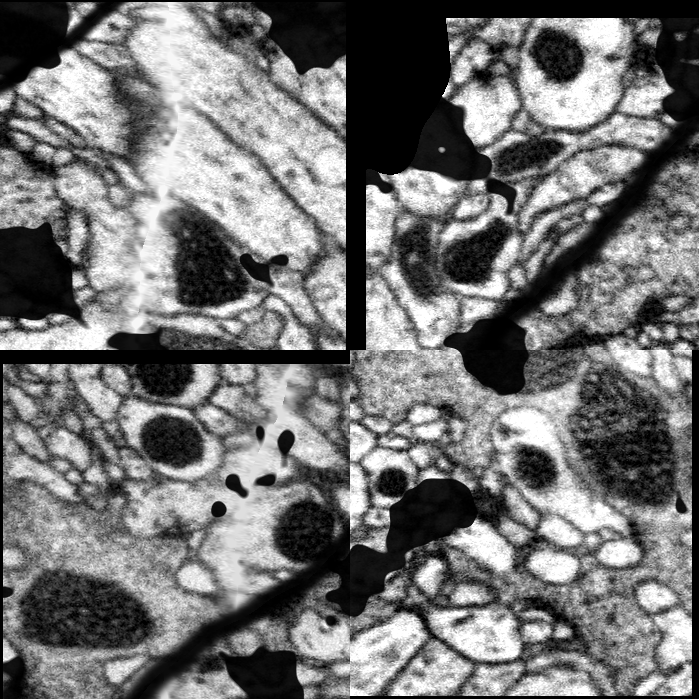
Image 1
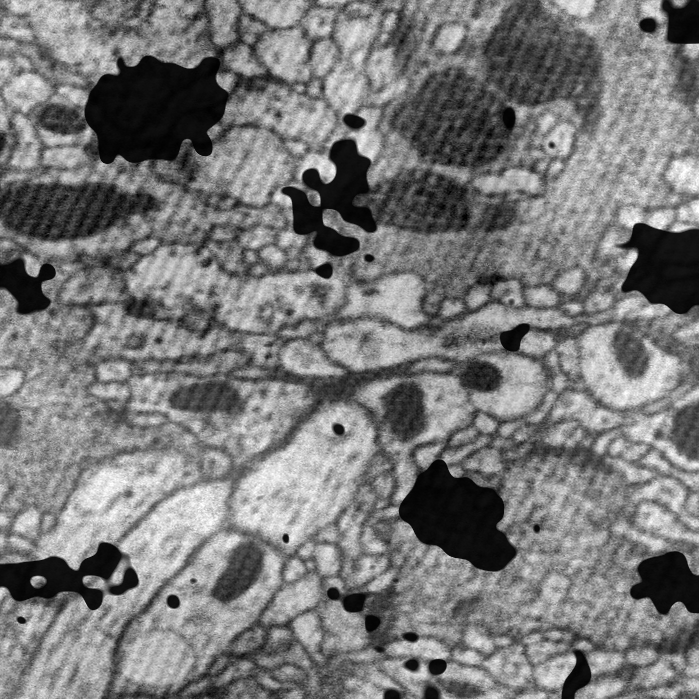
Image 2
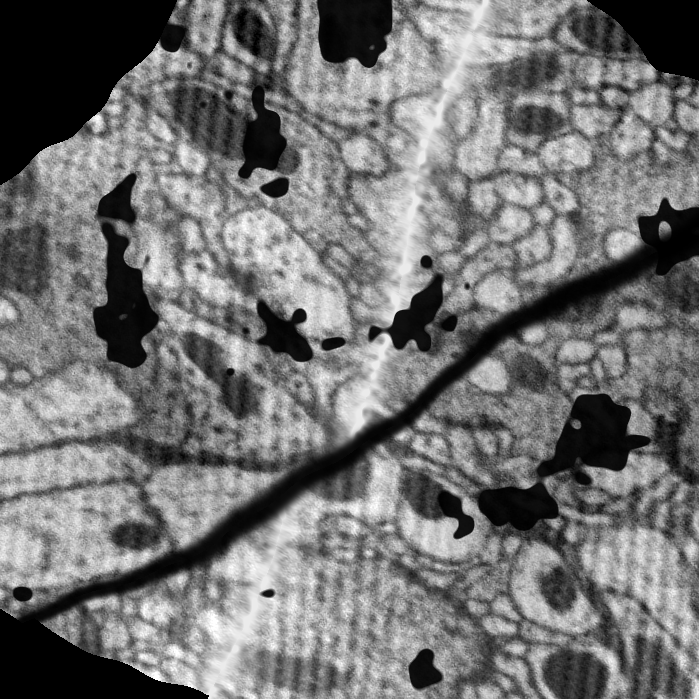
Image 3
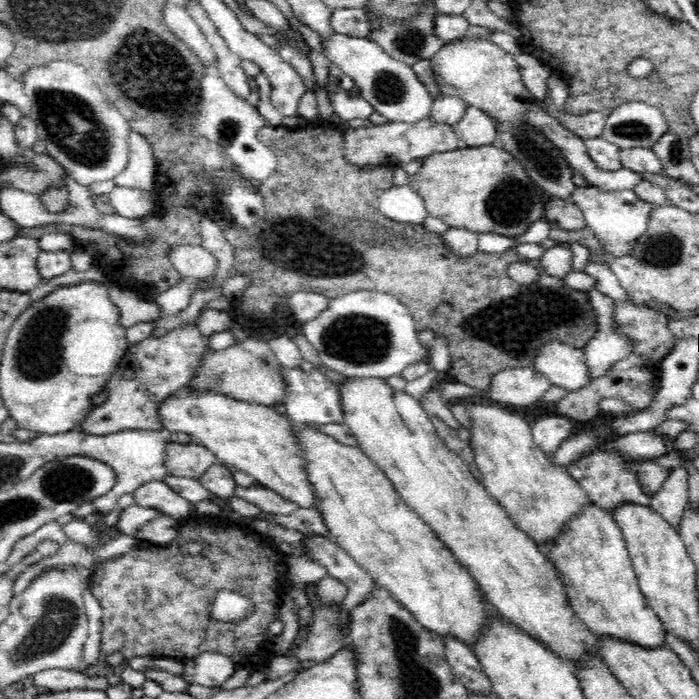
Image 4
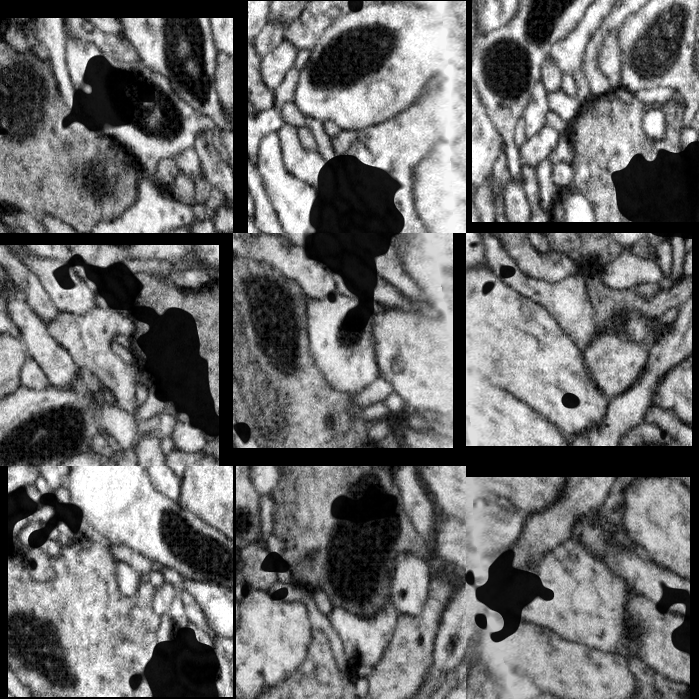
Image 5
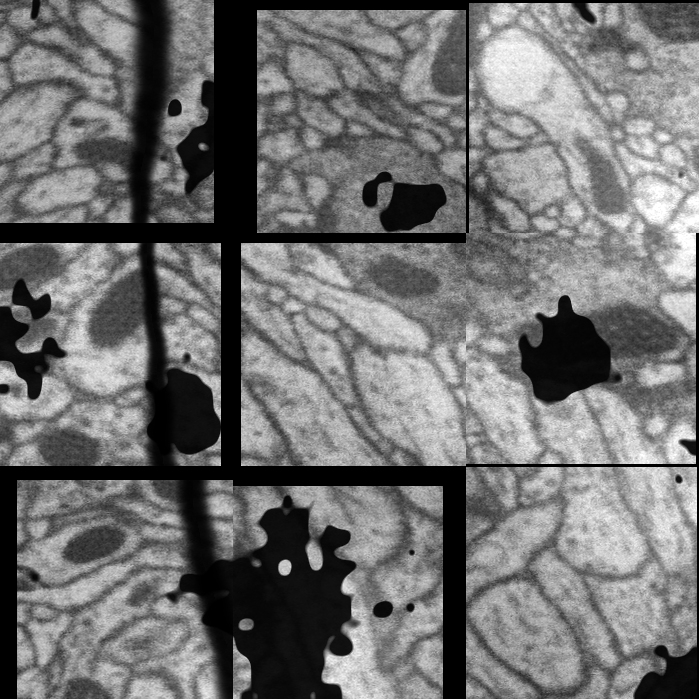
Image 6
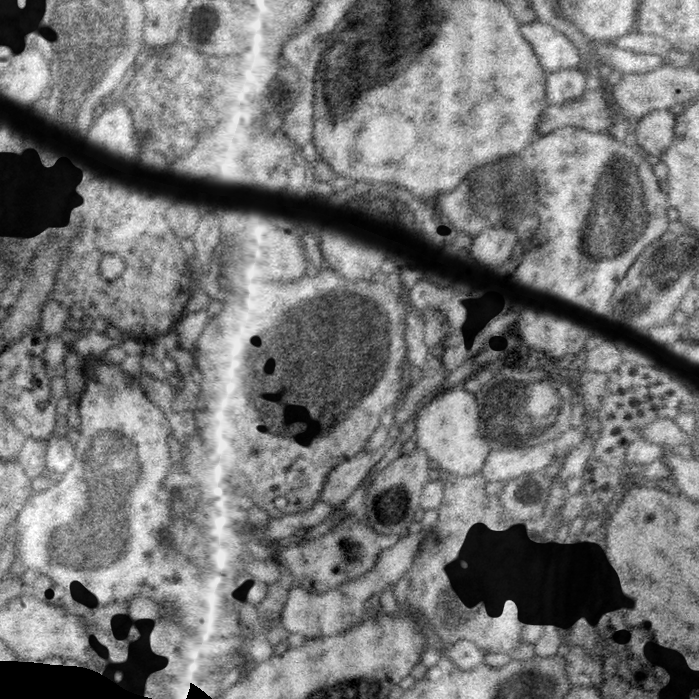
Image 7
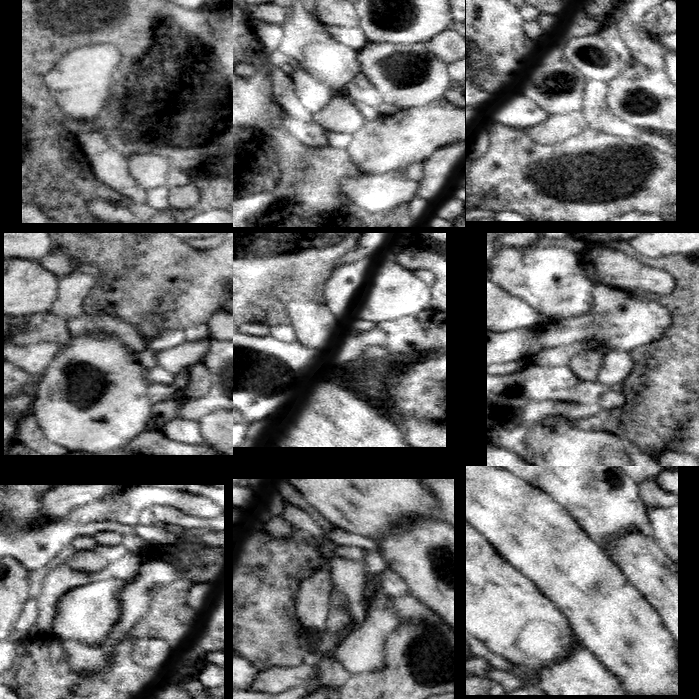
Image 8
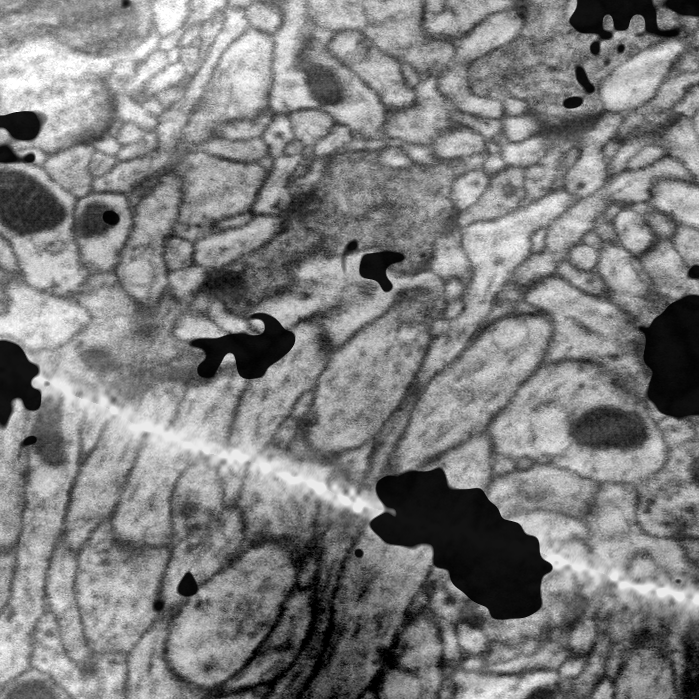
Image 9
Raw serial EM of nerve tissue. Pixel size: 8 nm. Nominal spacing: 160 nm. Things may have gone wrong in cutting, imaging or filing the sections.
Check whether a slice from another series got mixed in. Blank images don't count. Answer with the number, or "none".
7

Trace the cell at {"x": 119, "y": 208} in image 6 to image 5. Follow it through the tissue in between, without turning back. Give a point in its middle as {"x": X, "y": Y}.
{"x": 277, "y": 65}

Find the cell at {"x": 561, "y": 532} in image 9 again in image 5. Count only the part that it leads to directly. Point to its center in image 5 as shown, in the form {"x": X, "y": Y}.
{"x": 518, "y": 211}

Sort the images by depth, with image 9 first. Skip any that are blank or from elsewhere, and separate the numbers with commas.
9, 6, 5, 4, 1, 8, 2, 3

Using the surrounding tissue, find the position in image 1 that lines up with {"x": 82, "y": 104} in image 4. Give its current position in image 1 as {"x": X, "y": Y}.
{"x": 545, "y": 452}

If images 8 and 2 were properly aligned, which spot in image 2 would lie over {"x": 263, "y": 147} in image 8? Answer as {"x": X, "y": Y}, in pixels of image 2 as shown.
{"x": 430, "y": 106}

